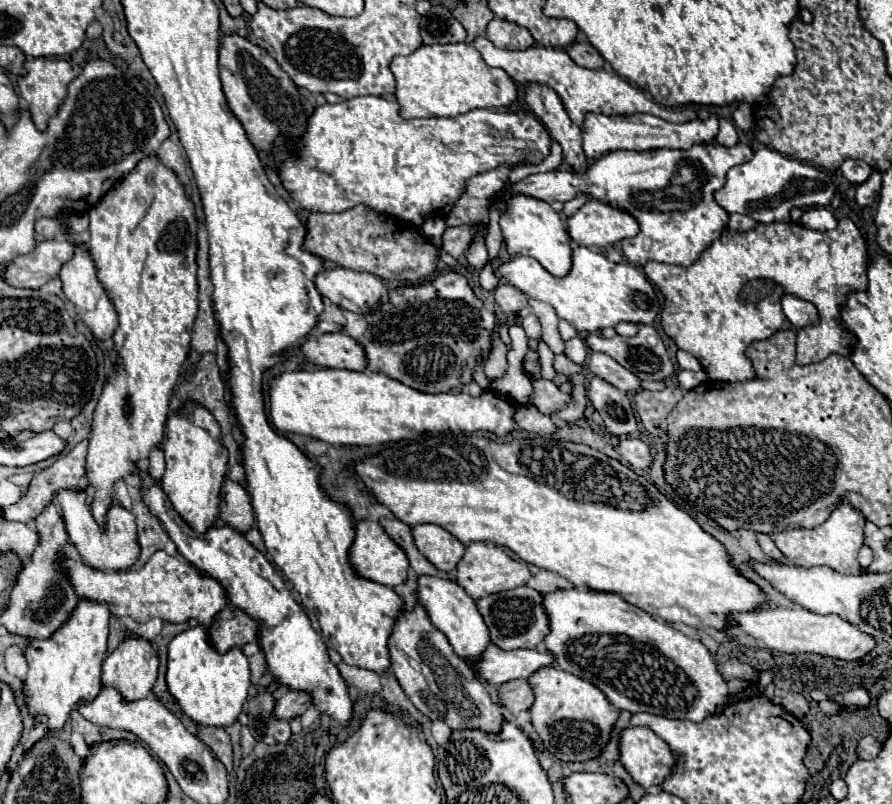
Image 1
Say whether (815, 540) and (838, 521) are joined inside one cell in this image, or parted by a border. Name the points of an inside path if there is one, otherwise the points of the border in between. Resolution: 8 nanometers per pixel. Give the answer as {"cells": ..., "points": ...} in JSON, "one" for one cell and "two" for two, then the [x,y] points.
{"cells":"one","points":[[830,537]]}

